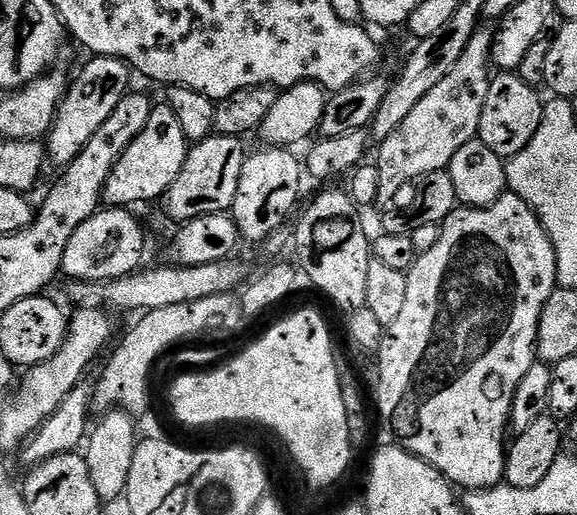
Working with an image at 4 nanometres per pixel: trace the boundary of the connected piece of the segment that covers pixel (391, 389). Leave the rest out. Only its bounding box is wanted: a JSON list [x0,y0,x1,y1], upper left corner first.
[375,192,559,491]

